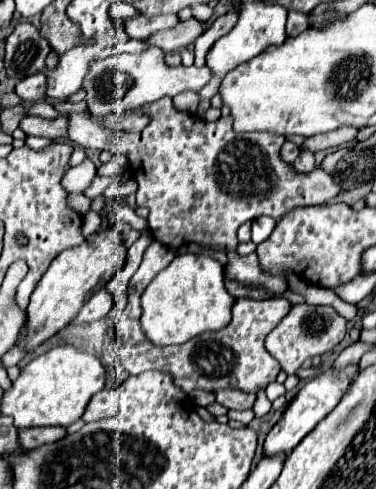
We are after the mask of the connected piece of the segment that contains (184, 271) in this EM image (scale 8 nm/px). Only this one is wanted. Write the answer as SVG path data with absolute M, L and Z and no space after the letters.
M181 252L161 270L141 296L141 326L157 346L183 344L205 330L221 330L231 320L231 302L235 298L223 286L223 266L209 254Z

